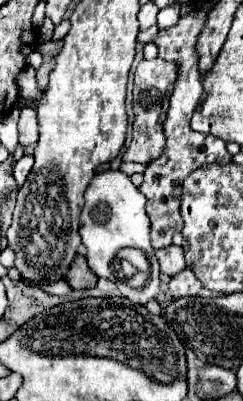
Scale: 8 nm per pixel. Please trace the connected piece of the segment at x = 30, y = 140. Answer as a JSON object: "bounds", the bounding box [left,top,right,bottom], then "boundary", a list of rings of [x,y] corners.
{"bounds":[19,106,39,146],"boundary":[[[25,106],[21,110],[19,118],[19,142],[23,146],[35,144],[39,140],[39,122],[37,122],[37,112],[31,106]]]}

